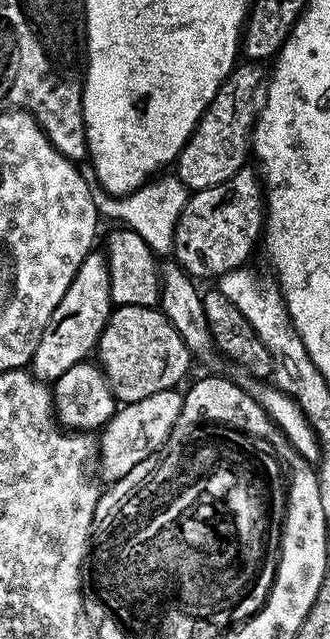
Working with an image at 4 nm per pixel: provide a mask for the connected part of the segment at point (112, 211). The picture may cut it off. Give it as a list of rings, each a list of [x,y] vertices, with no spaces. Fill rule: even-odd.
[[[176,175],[164,176],[150,179],[134,192],[130,192],[128,196],[111,194],[102,184],[96,182],[89,185],[91,202],[95,202],[98,217],[105,219],[106,216],[109,220],[117,220],[113,222],[120,222],[135,234],[139,234],[139,238],[143,238],[143,242],[151,246],[154,254],[172,253],[175,226],[179,222],[179,214],[183,206],[189,201],[191,195],[190,189],[186,188],[184,182],[177,179]]]

